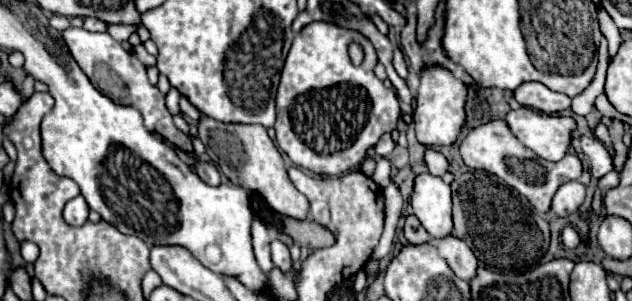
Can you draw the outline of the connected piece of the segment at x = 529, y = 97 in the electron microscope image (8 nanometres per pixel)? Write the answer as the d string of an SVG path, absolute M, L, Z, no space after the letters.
M526 82L514 90L516 100L522 106L540 110L544 114L558 114L570 108L570 98L560 92L552 92L540 82Z

